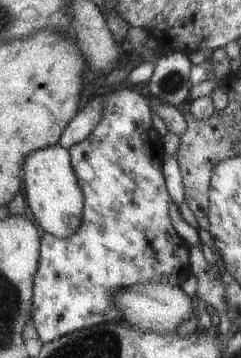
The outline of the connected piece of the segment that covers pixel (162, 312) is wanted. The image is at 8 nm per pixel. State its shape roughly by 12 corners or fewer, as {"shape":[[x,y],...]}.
{"shape":[[137,284],[113,294],[139,330],[175,334],[201,306],[181,286]]}

